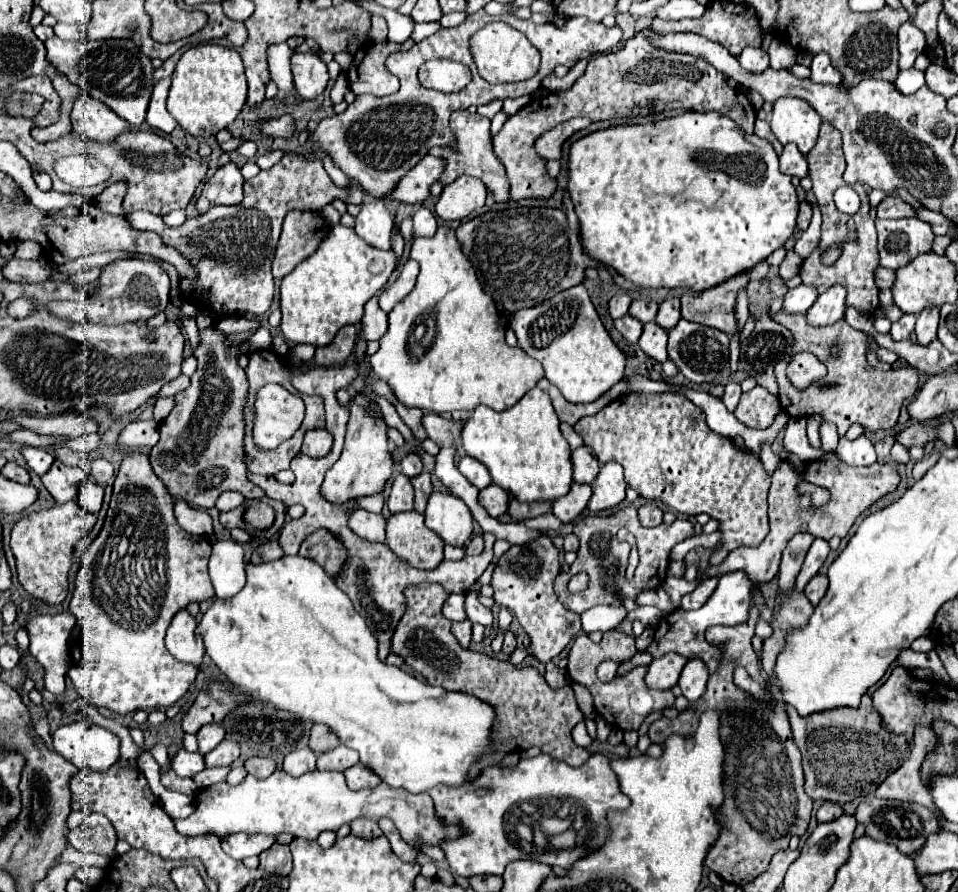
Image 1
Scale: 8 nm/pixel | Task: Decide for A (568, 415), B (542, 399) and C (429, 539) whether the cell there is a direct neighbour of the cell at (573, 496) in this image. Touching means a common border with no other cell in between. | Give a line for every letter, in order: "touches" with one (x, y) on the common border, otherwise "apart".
A: apart
B: touches (565, 493)
C: apart

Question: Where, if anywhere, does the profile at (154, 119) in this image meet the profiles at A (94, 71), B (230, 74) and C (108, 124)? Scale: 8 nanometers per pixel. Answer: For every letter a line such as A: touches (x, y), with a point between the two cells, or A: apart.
A: touches (149, 101)
B: touches (166, 104)
C: apart

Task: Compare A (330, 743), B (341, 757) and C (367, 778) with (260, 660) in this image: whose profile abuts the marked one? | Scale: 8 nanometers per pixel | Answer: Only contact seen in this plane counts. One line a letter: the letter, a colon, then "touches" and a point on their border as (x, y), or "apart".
A: touches (329, 731)
B: touches (352, 749)
C: touches (371, 770)

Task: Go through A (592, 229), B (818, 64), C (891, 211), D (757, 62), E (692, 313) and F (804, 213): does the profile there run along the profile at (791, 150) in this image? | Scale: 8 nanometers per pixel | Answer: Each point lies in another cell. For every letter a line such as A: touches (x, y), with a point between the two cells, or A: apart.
A: touches (781, 170)
B: apart
C: apart
D: apart
E: apart
F: apart

